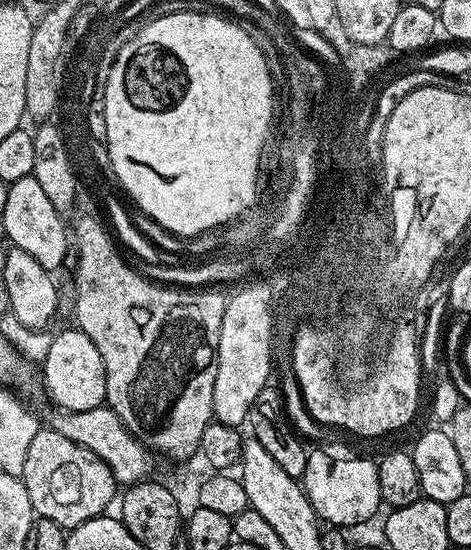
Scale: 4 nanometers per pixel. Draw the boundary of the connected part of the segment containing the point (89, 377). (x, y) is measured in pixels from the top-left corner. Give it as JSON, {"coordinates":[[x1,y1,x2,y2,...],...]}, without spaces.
{"coordinates":[[81,330,56,331,51,340,51,348,43,360,45,366,45,390,51,401,61,412,87,412,91,408,105,402,105,369,103,356,99,356,99,348,91,344,91,336]]}

